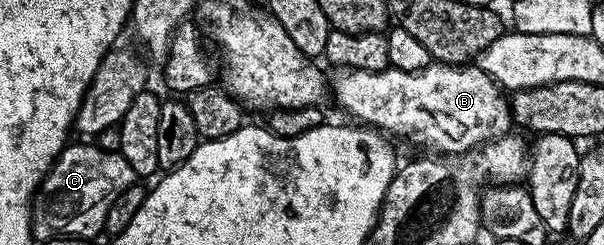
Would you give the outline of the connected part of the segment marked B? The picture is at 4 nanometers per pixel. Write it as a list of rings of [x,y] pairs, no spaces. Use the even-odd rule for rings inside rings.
[[[433,64],[418,72],[402,72],[391,68],[378,72],[336,68],[331,72],[331,97],[336,97],[337,104],[352,117],[349,119],[382,132],[393,130],[396,134],[413,134],[414,137],[429,142],[436,149],[433,151],[443,152],[448,156],[466,154],[483,146],[485,142],[503,138],[514,126],[512,108],[505,91],[475,64]]]

